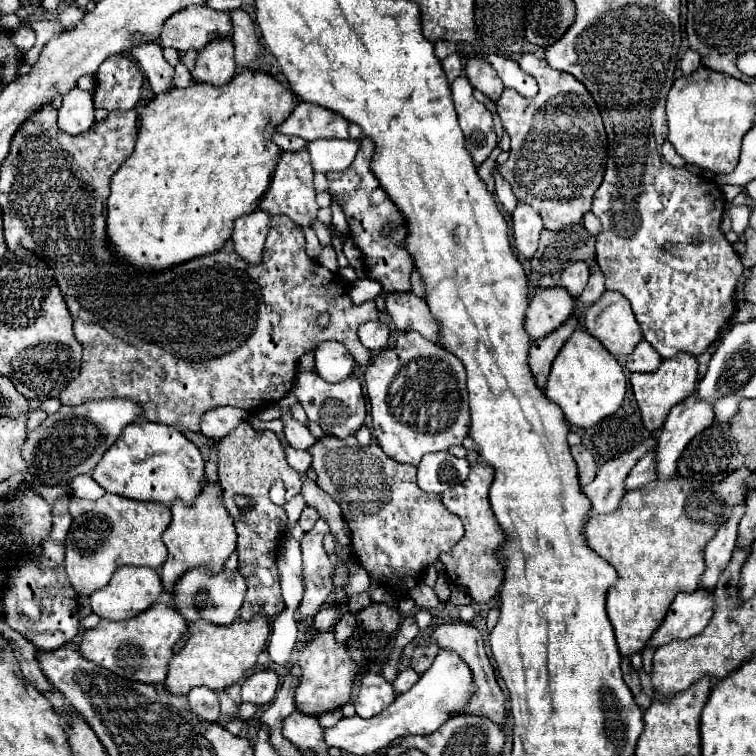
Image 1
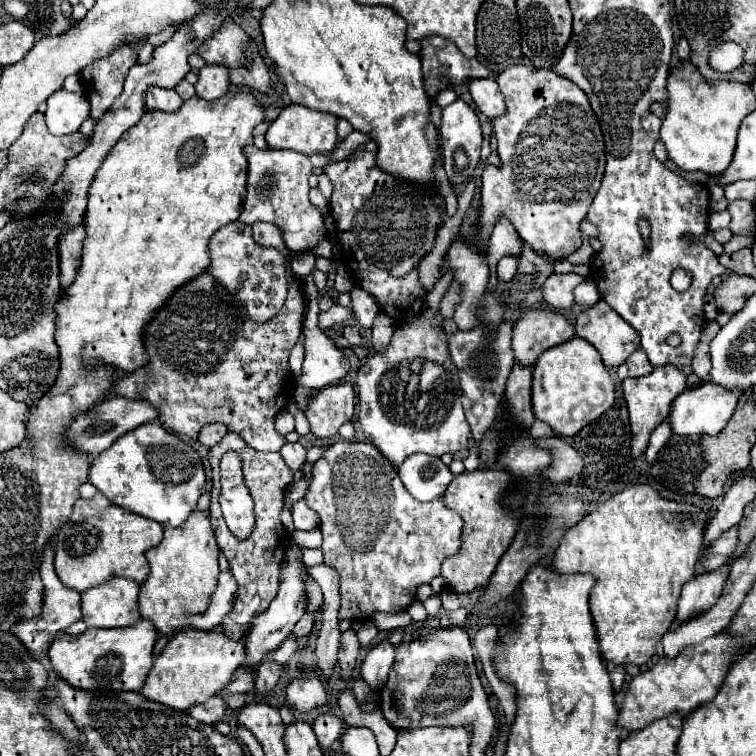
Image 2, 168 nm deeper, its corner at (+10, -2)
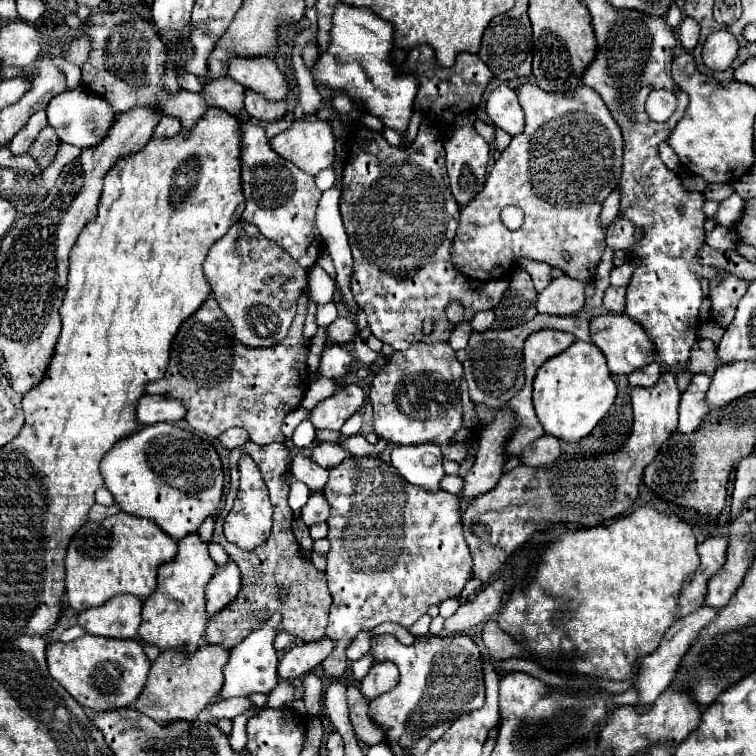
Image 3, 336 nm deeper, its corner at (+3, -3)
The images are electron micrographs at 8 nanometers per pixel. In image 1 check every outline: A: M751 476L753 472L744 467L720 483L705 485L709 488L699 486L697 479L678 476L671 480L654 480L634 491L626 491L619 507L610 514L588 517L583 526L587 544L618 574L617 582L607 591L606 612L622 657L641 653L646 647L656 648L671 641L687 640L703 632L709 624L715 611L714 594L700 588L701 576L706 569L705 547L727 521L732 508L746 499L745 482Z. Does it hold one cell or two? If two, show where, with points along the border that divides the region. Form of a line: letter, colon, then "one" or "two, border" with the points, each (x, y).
A: two, border (699, 587), (693, 591), (680, 592), (672, 600), (658, 628), (649, 638), (648, 646)

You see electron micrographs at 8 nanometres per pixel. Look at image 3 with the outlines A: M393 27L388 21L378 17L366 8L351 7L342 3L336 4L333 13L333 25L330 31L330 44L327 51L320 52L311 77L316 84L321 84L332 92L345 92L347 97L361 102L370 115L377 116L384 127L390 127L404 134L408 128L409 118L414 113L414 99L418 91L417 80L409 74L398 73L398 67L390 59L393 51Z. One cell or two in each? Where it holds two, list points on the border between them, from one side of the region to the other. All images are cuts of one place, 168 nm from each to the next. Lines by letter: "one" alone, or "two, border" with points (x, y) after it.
A: one

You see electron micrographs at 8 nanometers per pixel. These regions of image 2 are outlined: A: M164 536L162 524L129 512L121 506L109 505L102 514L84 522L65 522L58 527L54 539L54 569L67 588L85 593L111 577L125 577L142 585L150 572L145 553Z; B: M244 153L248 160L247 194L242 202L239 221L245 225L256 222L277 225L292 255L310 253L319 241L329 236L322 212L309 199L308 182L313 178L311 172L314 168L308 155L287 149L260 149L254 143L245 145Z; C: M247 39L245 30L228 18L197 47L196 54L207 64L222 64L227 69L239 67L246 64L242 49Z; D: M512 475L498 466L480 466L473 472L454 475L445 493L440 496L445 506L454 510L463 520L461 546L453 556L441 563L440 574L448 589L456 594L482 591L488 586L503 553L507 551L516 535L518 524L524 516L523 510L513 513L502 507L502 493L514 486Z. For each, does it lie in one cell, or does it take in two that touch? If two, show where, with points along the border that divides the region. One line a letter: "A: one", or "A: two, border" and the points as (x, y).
A: one
B: one
C: one
D: one

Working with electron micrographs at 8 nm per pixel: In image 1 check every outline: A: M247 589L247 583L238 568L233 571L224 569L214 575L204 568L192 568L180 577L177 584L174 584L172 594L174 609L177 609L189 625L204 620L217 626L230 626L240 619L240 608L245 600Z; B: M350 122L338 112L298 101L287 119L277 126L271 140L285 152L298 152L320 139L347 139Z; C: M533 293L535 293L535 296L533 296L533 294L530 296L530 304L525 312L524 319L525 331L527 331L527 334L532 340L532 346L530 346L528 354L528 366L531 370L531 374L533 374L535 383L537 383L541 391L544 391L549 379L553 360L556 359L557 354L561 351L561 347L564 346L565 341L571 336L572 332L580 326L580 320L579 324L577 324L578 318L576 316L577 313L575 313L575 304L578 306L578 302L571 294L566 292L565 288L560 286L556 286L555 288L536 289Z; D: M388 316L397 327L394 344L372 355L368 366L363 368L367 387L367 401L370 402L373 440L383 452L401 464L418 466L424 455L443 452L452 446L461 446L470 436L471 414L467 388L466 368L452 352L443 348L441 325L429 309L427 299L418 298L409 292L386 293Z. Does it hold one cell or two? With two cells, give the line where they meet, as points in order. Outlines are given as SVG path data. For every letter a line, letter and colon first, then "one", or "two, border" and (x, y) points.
A: one
B: two, border (276, 131), (286, 135), (297, 135), (308, 142)
C: two, border (575, 316), (572, 316), (549, 334), (532, 341)
D: two, border (398, 332), (415, 330), (420, 335), (441, 345)

